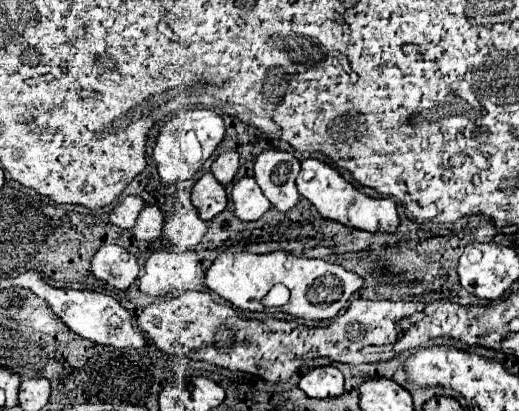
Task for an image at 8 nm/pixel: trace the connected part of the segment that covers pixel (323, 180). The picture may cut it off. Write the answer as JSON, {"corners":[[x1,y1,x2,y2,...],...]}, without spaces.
{"corners":[[308,158,302,162,300,176,296,178,298,192,314,204,314,208,320,212,322,218,340,222,348,228,366,230,366,232,388,232,394,234,400,226,400,218,396,212,396,202,390,198,370,198,362,192,358,192,350,182,346,182,334,168,328,164]]}

